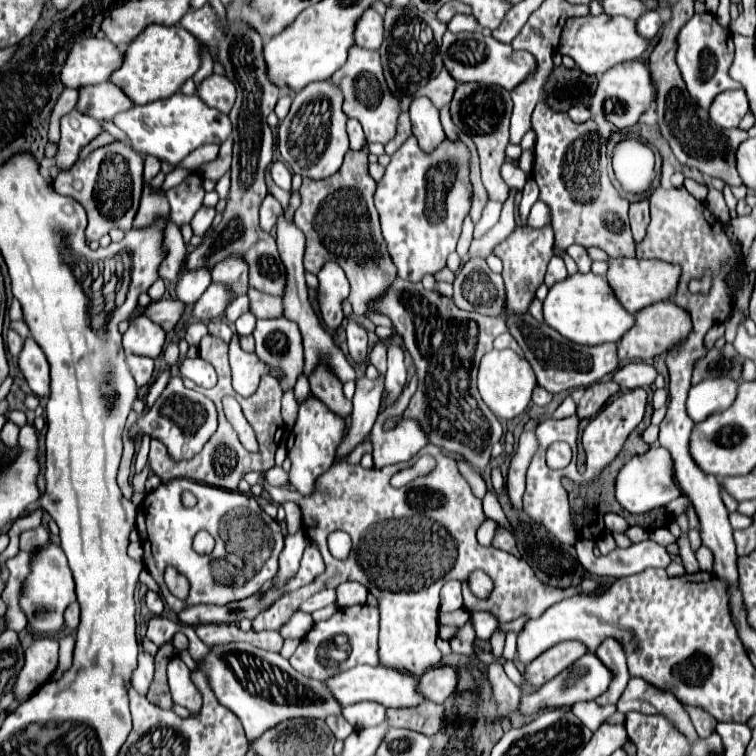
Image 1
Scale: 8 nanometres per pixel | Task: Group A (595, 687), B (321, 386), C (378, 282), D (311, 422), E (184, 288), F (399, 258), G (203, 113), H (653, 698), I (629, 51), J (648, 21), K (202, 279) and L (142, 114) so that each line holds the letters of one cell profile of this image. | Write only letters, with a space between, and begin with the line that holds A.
A
B
C
D
E K
F
G L
H
I
J

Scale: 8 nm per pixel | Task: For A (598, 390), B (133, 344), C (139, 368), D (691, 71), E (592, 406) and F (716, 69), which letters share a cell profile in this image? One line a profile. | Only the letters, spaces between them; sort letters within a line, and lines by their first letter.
A E
B
C
D F

